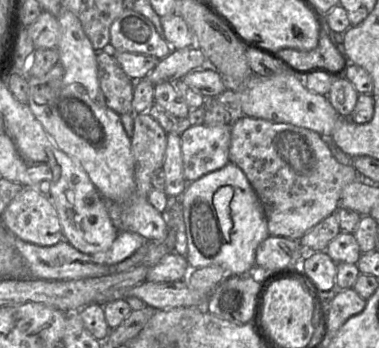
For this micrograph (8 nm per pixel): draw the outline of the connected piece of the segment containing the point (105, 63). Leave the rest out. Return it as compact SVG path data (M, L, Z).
M111 48L97 52L97 69L99 91L96 101L119 115L132 113L135 81L124 72Z

